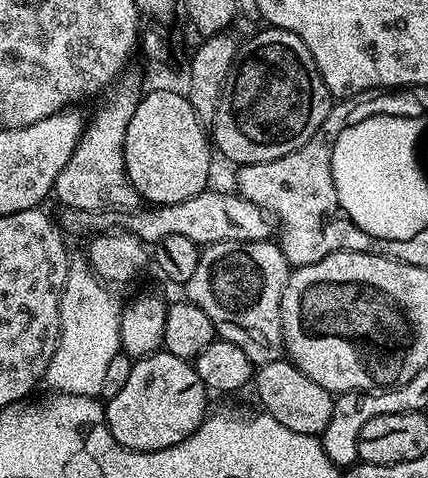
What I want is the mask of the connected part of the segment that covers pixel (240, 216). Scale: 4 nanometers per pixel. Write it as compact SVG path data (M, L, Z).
M208 189L197 193L197 197L189 197L189 201L151 205L146 209L147 215L143 209L124 214L122 226L148 245L157 245L172 233L181 233L181 237L189 237L189 241L200 245L217 241L267 241L273 235L273 223L267 212L238 193L230 195L227 191Z

